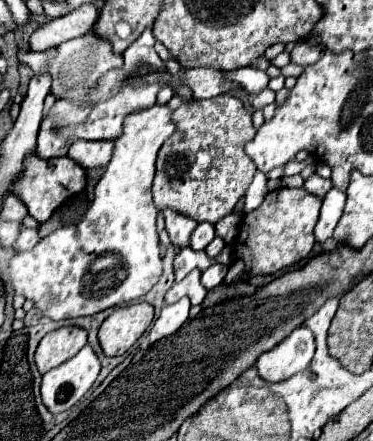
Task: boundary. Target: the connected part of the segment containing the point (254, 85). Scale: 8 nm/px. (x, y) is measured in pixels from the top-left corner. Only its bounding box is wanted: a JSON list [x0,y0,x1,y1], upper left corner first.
[224,67,268,92]

